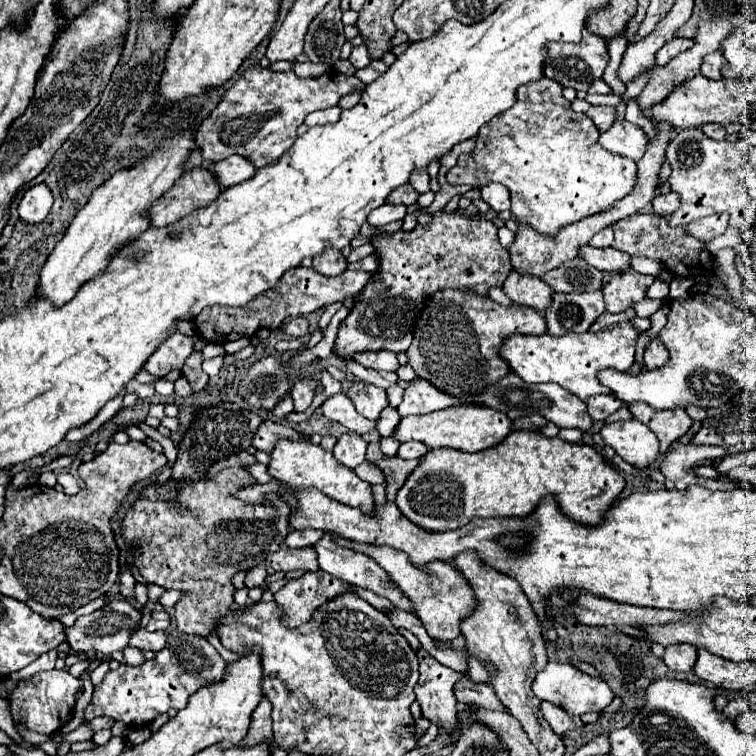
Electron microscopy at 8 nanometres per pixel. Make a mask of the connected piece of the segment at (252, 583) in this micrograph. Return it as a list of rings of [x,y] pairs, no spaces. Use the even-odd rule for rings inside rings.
[[[260,565],[260,567],[254,567],[254,569],[250,569],[248,571],[248,575],[246,575],[246,579],[244,579],[244,585],[246,585],[246,589],[252,589],[252,587],[260,587],[262,583],[264,583],[264,579],[266,579],[266,569]]]

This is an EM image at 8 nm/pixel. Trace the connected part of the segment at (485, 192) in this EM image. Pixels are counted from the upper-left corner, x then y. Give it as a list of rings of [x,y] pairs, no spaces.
[[[490,183],[490,185],[484,185],[480,193],[482,193],[482,201],[486,201],[494,211],[500,213],[504,209],[510,209],[510,191],[504,185]]]

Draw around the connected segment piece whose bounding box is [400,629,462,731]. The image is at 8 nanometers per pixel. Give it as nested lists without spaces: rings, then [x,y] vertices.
[[[400,629],[400,633],[406,637],[406,641],[410,643],[410,647],[414,649],[416,657],[418,657],[418,669],[420,669],[420,679],[418,679],[418,685],[414,687],[414,693],[416,693],[416,701],[420,703],[420,709],[422,709],[422,717],[426,717],[428,721],[436,723],[440,729],[448,731],[448,729],[454,729],[454,721],[458,719],[458,709],[456,709],[456,697],[454,697],[454,683],[462,677],[460,673],[454,673],[452,669],[440,665],[438,661],[434,661],[434,657],[430,657],[420,641],[406,629]]]

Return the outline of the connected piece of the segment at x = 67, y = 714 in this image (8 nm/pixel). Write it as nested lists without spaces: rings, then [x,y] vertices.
[[[42,671],[34,677],[20,679],[16,683],[16,689],[10,695],[10,711],[12,719],[30,731],[54,735],[58,733],[72,717],[72,707],[76,703],[76,697],[83,693],[84,688],[79,678],[73,677],[68,671]]]

